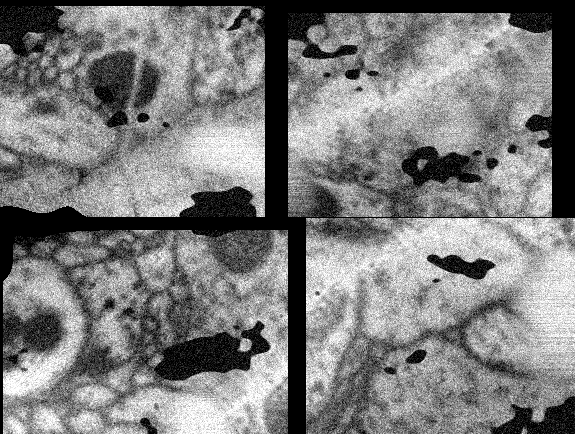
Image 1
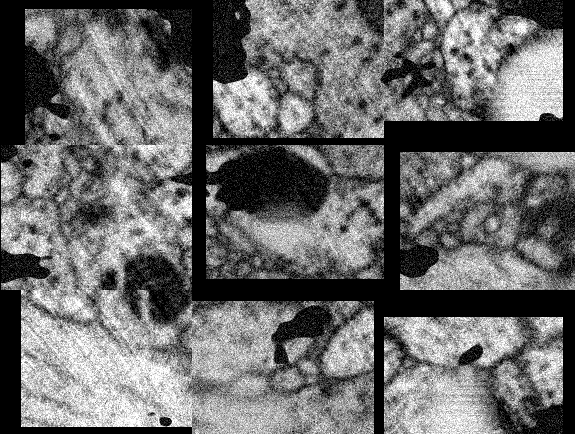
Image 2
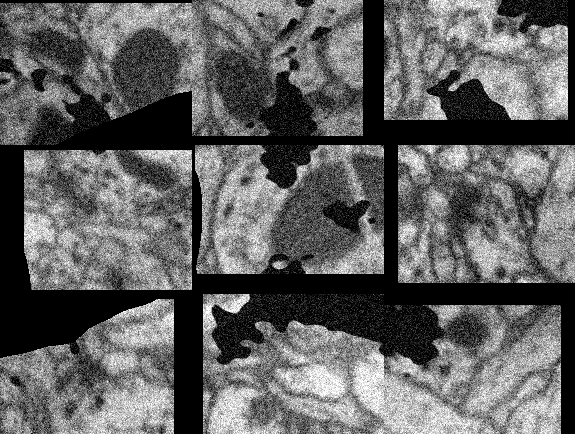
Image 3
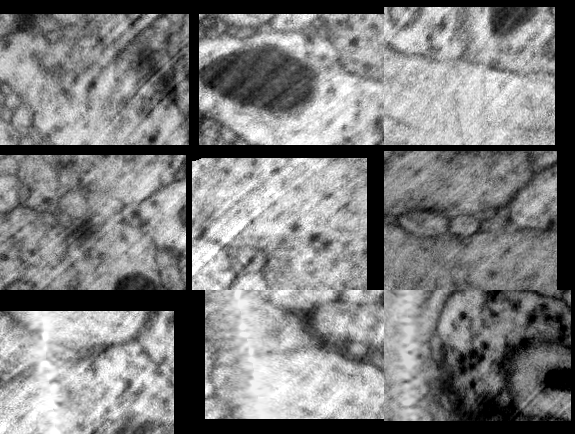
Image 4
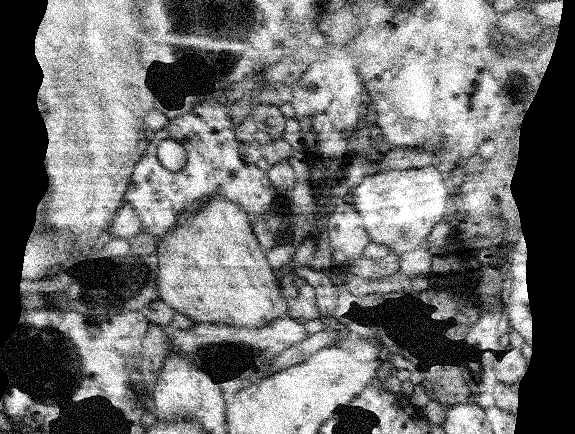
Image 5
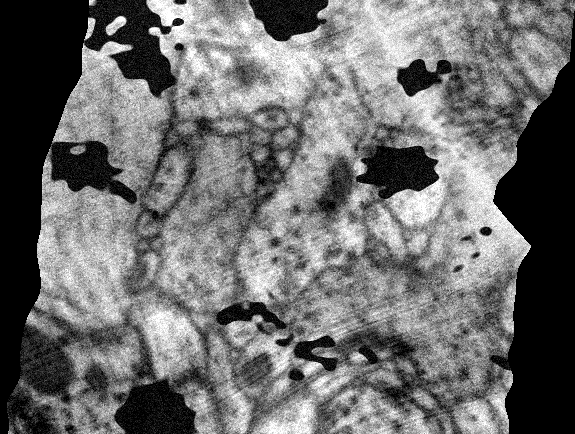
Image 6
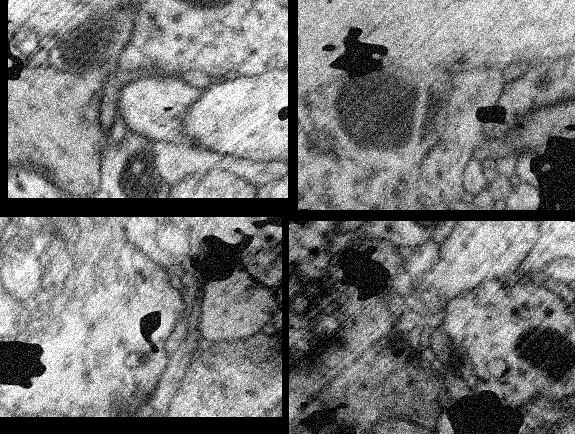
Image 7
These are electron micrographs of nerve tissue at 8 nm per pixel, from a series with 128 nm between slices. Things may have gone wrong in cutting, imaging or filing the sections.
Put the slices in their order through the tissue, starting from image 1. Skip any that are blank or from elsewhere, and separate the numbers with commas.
1, 2, 4, 6, 7, 5, 3

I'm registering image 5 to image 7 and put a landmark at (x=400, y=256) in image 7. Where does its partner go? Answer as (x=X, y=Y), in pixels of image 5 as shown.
(x=309, y=332)

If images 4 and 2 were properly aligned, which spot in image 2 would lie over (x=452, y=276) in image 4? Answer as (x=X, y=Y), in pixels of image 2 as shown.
(x=283, y=433)

